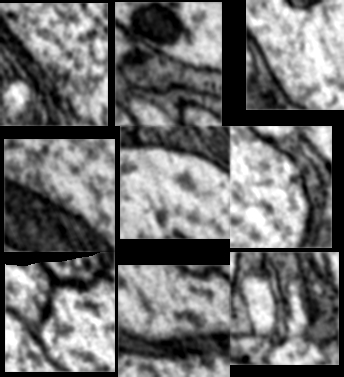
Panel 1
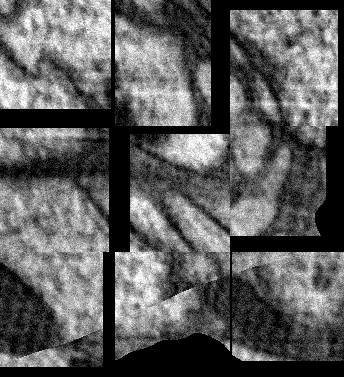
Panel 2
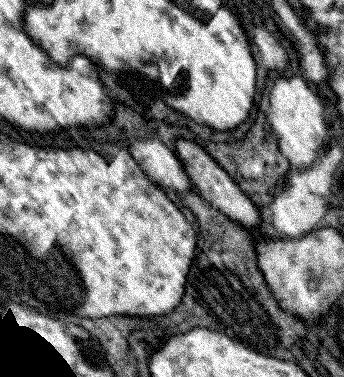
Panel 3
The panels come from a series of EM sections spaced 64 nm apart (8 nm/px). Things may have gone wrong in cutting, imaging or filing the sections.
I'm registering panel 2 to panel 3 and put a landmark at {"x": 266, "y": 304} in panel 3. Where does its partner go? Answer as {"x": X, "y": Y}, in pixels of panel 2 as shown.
{"x": 277, "y": 305}

